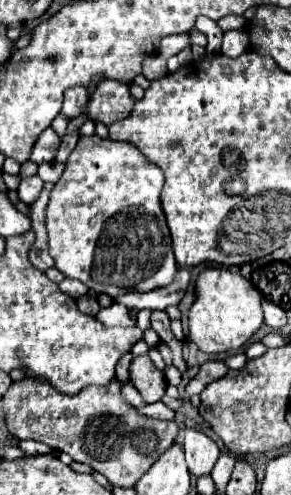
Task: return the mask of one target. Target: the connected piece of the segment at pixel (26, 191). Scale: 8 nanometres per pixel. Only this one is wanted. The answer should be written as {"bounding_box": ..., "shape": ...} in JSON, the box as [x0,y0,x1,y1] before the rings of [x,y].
{"bounding_box":[18,176,44,204],"shape":[[[38,176],[22,178],[20,188],[18,188],[18,196],[20,196],[20,200],[22,200],[24,204],[32,204],[32,202],[38,198],[42,186],[44,186],[44,182],[42,182]]]}

